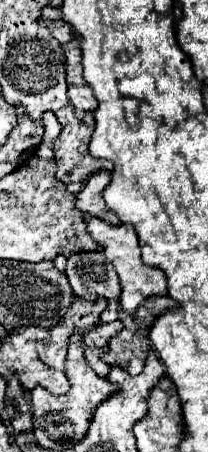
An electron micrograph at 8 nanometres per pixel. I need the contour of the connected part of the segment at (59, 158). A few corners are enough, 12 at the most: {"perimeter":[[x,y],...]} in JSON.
{"perimeter":[[73,107],[57,113],[63,133],[55,141],[57,177],[87,181],[111,161],[93,159],[93,125],[79,121]]}

